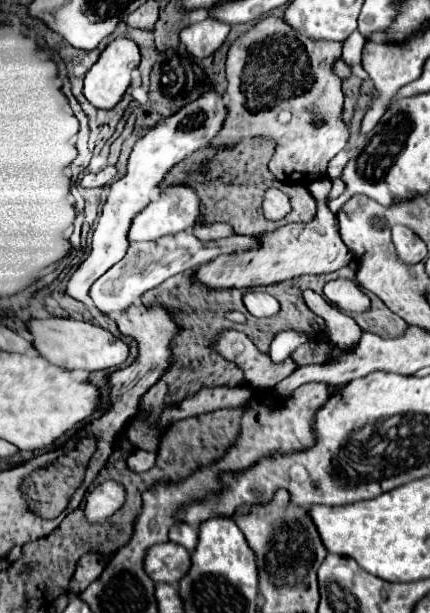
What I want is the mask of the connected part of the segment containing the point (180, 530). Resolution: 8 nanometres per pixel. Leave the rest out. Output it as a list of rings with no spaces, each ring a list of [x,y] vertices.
[[[174,526],[170,528],[170,542],[184,546],[188,552],[194,552],[198,544],[198,530],[192,526]]]

